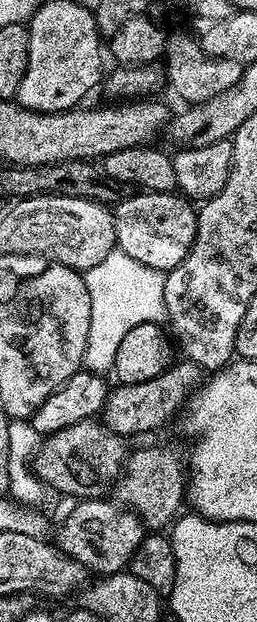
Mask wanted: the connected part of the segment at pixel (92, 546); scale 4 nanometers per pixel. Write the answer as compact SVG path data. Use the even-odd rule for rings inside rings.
M108 497L79 500L74 513L59 520L57 527L60 528L56 531L54 542L60 551L100 577L125 570L146 534L144 524L135 513Z

